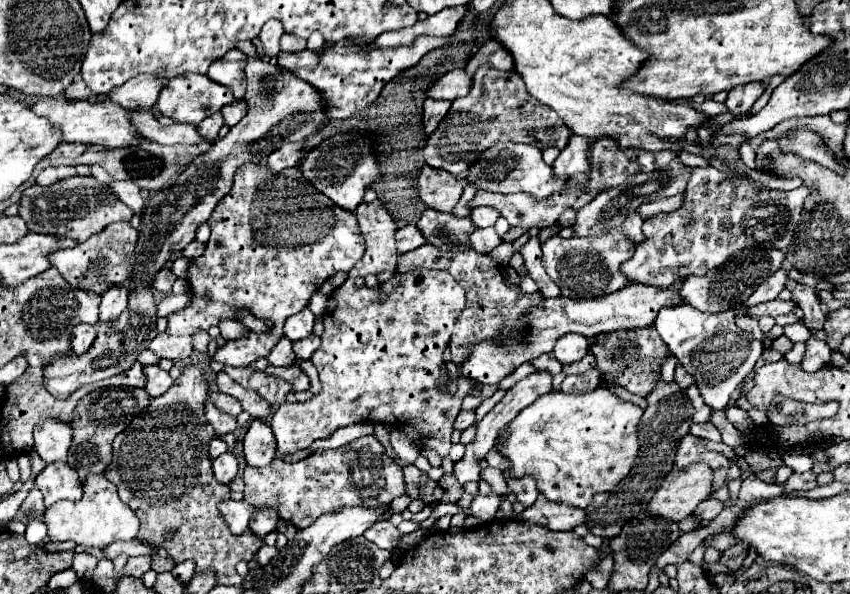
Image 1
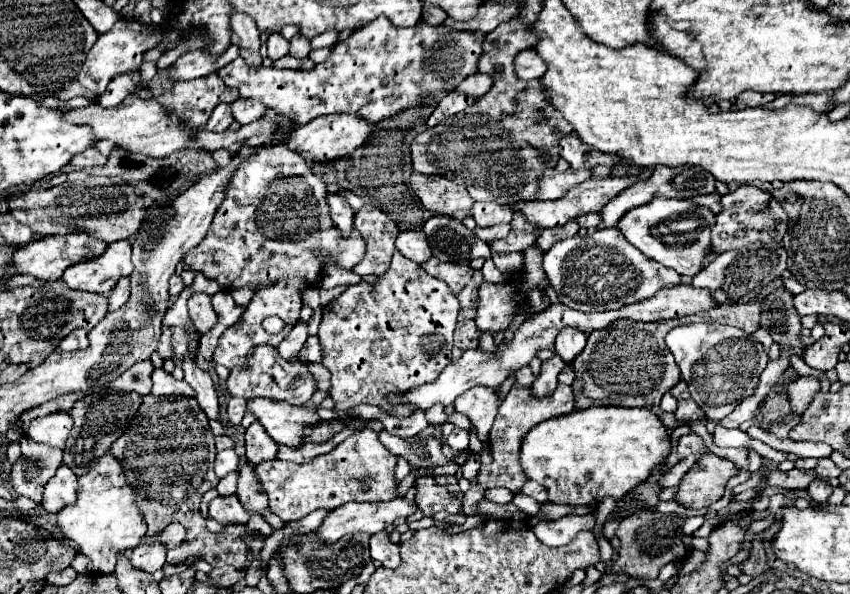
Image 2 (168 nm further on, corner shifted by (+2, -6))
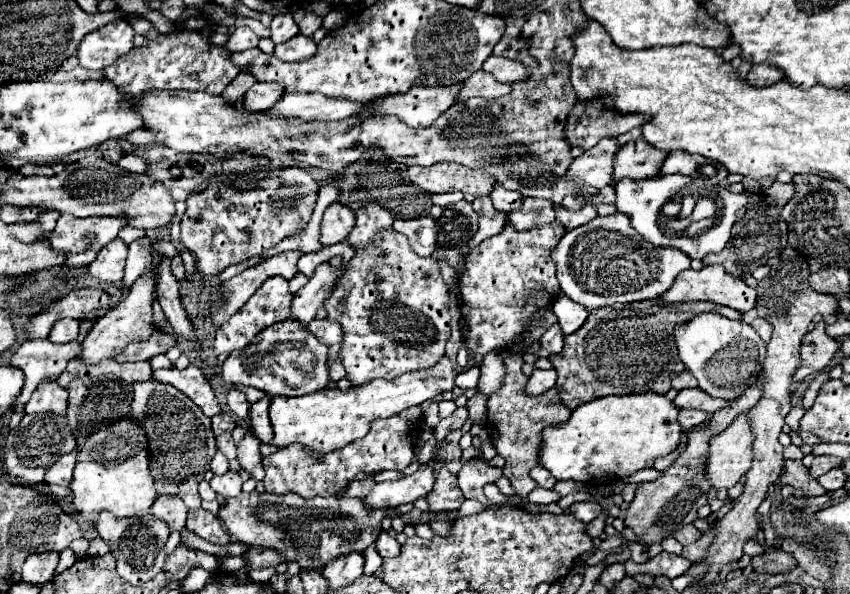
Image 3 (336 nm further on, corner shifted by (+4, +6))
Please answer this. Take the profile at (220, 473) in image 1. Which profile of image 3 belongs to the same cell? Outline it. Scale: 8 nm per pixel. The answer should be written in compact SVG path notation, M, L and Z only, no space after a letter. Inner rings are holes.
M222 433L216 437L216 447L218 451L222 451L230 461L236 457L236 447L234 447L234 441L232 441L232 435L230 433Z

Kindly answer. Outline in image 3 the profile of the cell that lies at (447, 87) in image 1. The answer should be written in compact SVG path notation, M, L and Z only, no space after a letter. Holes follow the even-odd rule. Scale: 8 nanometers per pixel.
M490 55L488 61L484 61L482 71L492 73L492 75L494 75L498 81L502 81L502 83L522 81L522 79L528 77L526 69L524 69L520 63L510 61L510 59L504 59L504 57L496 57L496 55Z

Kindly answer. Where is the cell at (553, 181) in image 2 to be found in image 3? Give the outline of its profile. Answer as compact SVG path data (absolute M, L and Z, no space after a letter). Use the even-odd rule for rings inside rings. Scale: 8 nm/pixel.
M602 139L598 145L584 151L580 157L572 161L564 179L596 189L612 185L612 157L618 151L618 147L620 145L616 139Z

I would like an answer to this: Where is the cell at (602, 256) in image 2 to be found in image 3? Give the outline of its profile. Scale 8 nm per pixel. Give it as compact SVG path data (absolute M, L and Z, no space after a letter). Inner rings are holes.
M622 213L596 217L586 225L566 231L552 251L552 259L564 295L586 309L656 299L674 283L680 271L690 267L690 259L678 249L660 249L642 239Z

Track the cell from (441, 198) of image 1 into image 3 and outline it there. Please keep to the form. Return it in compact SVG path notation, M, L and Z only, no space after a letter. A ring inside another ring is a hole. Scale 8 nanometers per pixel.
M449 162L430 167L408 167L408 177L414 185L430 194L462 192L478 197L488 195L496 183L482 171Z

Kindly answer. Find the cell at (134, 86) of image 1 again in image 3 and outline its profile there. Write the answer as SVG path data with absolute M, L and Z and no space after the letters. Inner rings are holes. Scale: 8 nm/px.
M238 27L226 41L226 45L222 45L224 51L234 53L234 51L246 51L258 45L258 37L250 27Z

